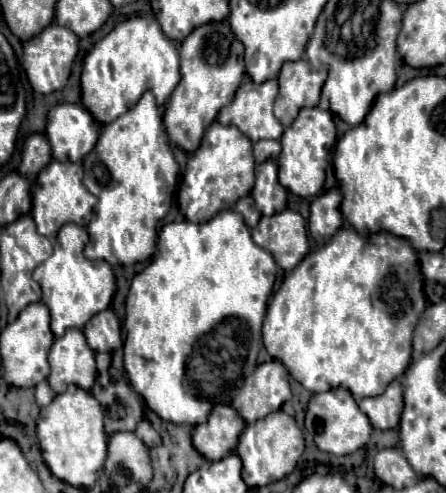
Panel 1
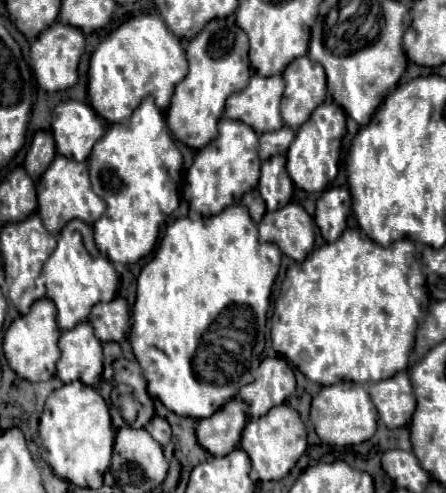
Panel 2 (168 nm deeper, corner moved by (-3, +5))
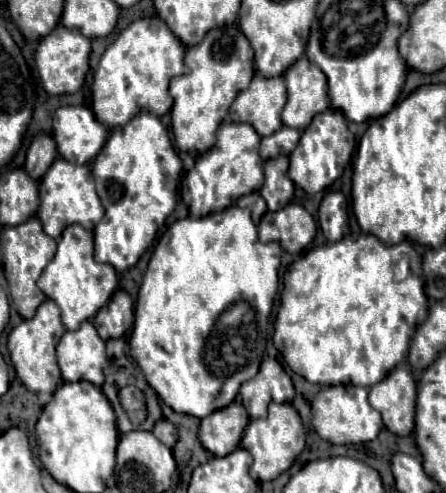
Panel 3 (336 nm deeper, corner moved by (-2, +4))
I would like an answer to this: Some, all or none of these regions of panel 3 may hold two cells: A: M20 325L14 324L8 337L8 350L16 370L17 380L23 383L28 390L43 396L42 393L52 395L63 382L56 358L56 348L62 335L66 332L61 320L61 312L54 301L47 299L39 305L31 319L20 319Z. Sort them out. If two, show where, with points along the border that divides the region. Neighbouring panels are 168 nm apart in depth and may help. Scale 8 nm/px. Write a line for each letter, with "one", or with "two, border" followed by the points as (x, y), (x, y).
A: one

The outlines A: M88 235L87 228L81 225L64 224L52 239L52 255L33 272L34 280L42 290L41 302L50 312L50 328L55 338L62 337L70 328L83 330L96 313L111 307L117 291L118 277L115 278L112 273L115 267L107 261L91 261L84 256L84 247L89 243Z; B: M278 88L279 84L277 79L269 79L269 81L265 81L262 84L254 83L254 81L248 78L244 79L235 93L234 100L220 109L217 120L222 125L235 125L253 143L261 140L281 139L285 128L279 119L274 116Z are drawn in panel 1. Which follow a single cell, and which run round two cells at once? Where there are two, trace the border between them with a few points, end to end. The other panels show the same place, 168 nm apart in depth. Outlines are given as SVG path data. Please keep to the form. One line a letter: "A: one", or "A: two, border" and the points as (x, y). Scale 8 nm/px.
A: one
B: one

